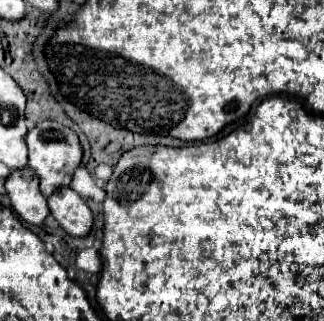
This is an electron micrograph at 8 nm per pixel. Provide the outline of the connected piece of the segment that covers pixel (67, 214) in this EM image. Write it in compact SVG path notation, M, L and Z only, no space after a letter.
M61 188L61 192L49 196L49 210L69 236L81 238L87 236L93 228L91 208L71 188Z

